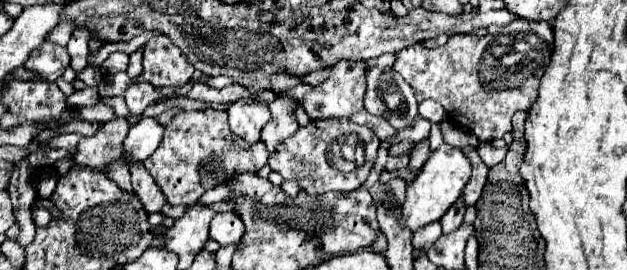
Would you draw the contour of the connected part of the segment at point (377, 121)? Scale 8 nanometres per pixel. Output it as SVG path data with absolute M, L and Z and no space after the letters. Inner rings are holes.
M357 112L357 114L353 114L349 120L355 122L355 124L369 126L381 140L383 140L383 138L389 138L389 136L395 134L395 128L391 128L391 124L389 124L385 118L379 118L379 116L367 114L367 112Z

